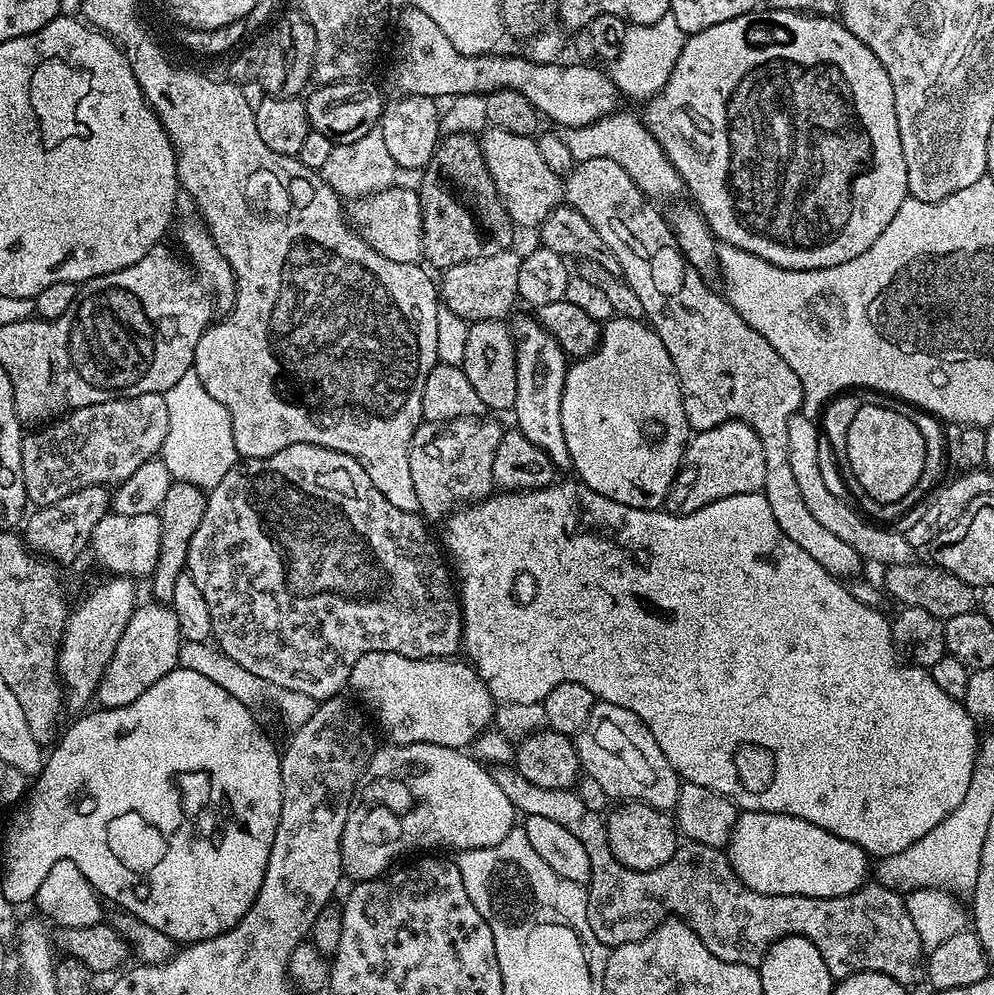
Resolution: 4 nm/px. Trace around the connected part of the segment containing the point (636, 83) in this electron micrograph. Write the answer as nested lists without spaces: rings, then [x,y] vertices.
[[[671,14],[653,24],[637,24],[629,27],[621,54],[611,65],[610,79],[621,93],[628,96],[651,98],[664,87],[678,62],[678,54],[684,48],[686,33],[674,22]]]

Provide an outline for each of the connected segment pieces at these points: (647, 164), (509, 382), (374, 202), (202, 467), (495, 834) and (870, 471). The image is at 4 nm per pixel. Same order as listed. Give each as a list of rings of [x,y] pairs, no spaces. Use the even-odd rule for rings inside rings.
[[[619,112],[597,120],[595,124],[587,124],[584,128],[571,129],[567,133],[566,141],[573,157],[582,161],[595,156],[607,156],[608,159],[621,164],[640,191],[652,198],[672,196],[676,191],[681,191],[682,181],[676,167],[668,161],[668,155],[642,123],[641,117]]]
[[[503,319],[499,320],[474,320],[468,324],[466,334],[465,356],[462,363],[466,378],[470,378],[470,386],[478,398],[482,398],[485,409],[504,412],[515,409],[518,398],[518,370],[516,369],[516,341],[512,338],[511,327]]]
[[[389,186],[353,199],[347,205],[346,216],[360,237],[378,250],[382,258],[390,258],[390,262],[415,264],[424,254],[421,199],[421,193],[417,190]]]
[[[195,370],[182,374],[178,382],[165,395],[166,410],[170,414],[170,426],[162,449],[164,465],[170,470],[173,481],[196,484],[203,490],[211,490],[238,463],[234,446],[232,420],[226,409],[202,386]]]
[[[402,744],[387,747],[377,747],[373,751],[372,760],[364,768],[364,773],[360,775],[360,782],[356,786],[352,804],[348,807],[348,817],[344,823],[342,838],[340,839],[340,866],[345,877],[353,876],[351,879],[356,882],[375,880],[381,874],[387,873],[389,871],[388,863],[391,860],[398,859],[403,852],[412,852],[415,848],[456,848],[455,850],[489,848],[498,842],[502,842],[502,838],[506,838],[510,834],[510,830],[518,820],[516,808],[510,802],[510,798],[506,798],[506,794],[502,794],[502,786],[498,786],[495,775],[491,771],[487,772],[486,769],[488,768],[480,760],[476,758],[459,760],[456,757],[459,755],[456,754],[436,754],[440,756],[432,756],[434,748],[430,744]]]
[[[861,403],[858,414],[854,414],[854,422],[850,422],[850,434],[846,434],[846,467],[852,471],[854,479],[867,499],[878,502],[894,502],[911,497],[916,483],[924,480],[924,463],[926,462],[926,440],[922,438],[919,424],[915,424],[911,415],[903,416],[892,408],[883,408],[880,404]]]

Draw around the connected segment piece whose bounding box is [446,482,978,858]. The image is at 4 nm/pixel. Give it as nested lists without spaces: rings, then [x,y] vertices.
[[[553,482],[546,488],[536,488],[532,492],[501,491],[499,494],[493,494],[485,499],[469,503],[467,506],[457,507],[446,520],[448,523],[448,548],[452,551],[453,558],[456,559],[457,570],[460,571],[458,596],[462,601],[462,615],[464,617],[462,648],[465,653],[468,651],[469,657],[467,656],[467,659],[475,668],[476,673],[480,675],[480,679],[484,681],[488,693],[497,701],[538,704],[543,702],[546,696],[563,681],[581,683],[582,686],[586,686],[587,690],[590,690],[590,694],[595,696],[597,701],[605,700],[638,714],[638,718],[642,718],[642,722],[650,730],[650,734],[654,734],[654,742],[658,742],[662,754],[666,754],[666,762],[670,762],[670,766],[674,766],[676,775],[680,777],[681,781],[706,786],[710,790],[721,792],[733,804],[749,812],[781,812],[787,816],[797,816],[806,822],[817,824],[819,828],[825,828],[827,832],[834,833],[838,838],[856,844],[859,848],[864,849],[869,857],[874,856],[872,858],[883,858],[906,850],[912,843],[918,842],[920,836],[932,830],[937,821],[945,819],[951,814],[966,798],[966,790],[967,786],[970,785],[971,772],[975,766],[978,749],[976,721],[970,718],[970,714],[966,714],[961,701],[950,698],[950,694],[946,694],[934,682],[929,669],[901,659],[892,639],[892,626],[889,617],[884,617],[879,612],[881,610],[879,607],[863,604],[858,598],[854,598],[847,587],[843,588],[840,585],[843,583],[837,577],[822,570],[822,566],[818,566],[818,562],[814,562],[814,558],[810,558],[810,554],[806,554],[806,550],[802,550],[802,546],[790,542],[790,538],[786,538],[786,534],[782,534],[782,526],[778,526],[778,522],[774,522],[774,510],[770,510],[770,502],[766,502],[764,495],[760,492],[738,494],[730,498],[722,498],[689,516],[672,516],[663,510],[631,508],[625,504],[619,504],[594,490],[590,490],[583,482],[560,483]]]

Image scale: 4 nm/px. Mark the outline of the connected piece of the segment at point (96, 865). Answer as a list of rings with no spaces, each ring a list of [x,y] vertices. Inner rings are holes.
[[[175,667],[129,705],[121,708],[101,707],[98,711],[81,715],[65,732],[63,729],[51,749],[53,752],[47,753],[40,775],[35,777],[34,783],[39,786],[42,798],[48,802],[44,812],[48,828],[56,828],[56,836],[64,836],[64,852],[72,852],[68,860],[82,870],[97,893],[105,901],[113,900],[127,915],[135,916],[155,930],[160,930],[175,942],[209,940],[230,931],[247,914],[254,898],[260,893],[272,849],[271,840],[280,821],[281,753],[274,745],[268,744],[269,733],[260,727],[260,723],[252,717],[250,710],[246,710],[246,706],[242,706],[242,702],[238,702],[238,698],[229,696],[222,686],[210,682],[210,678],[202,678],[202,674],[189,668]]]

